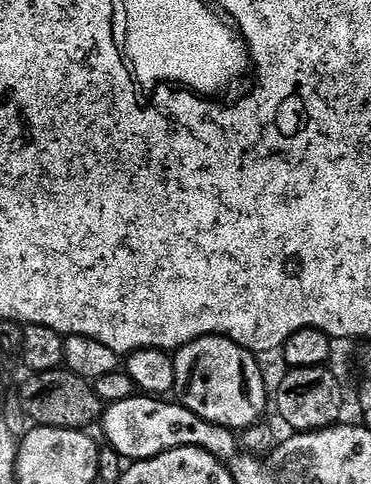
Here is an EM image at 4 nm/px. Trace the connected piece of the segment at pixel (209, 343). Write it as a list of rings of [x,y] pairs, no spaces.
[[[203,336],[182,345],[174,352],[175,388],[174,394],[179,395],[179,403],[187,410],[193,411],[203,421],[211,422],[232,431],[242,431],[254,427],[264,418],[265,407],[269,405],[269,387],[259,381],[257,368],[249,368],[245,363],[246,350],[223,336]]]

